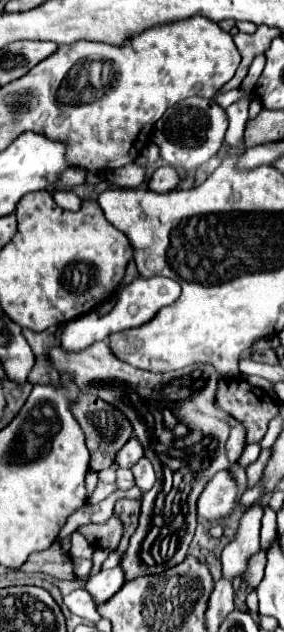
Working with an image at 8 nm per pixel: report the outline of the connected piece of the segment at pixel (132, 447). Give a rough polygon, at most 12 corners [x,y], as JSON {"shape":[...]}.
{"shape":[[131,440],[115,456],[121,468],[131,468],[143,458],[143,446]]}

